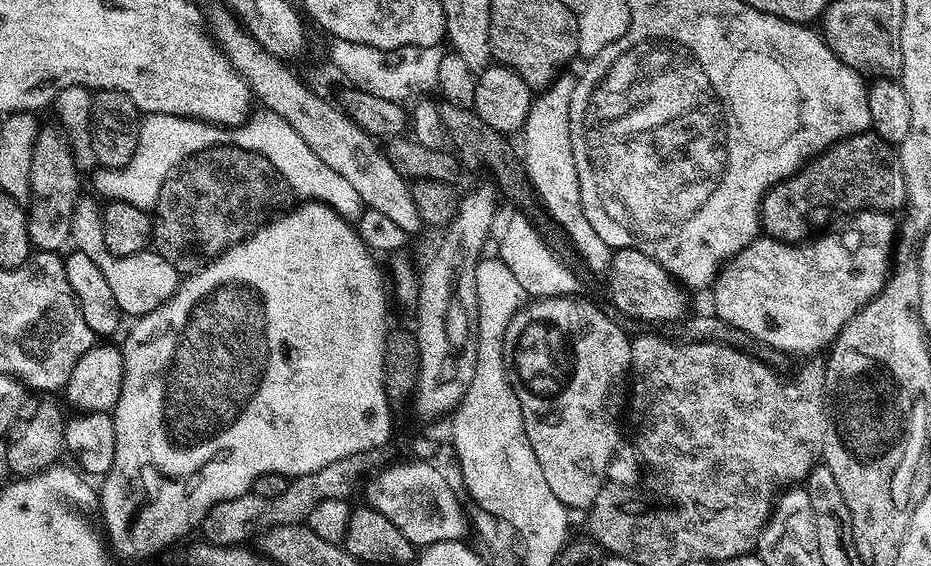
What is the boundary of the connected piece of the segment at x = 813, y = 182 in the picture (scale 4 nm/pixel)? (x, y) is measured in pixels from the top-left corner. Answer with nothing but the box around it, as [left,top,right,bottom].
[760,130,905,244]

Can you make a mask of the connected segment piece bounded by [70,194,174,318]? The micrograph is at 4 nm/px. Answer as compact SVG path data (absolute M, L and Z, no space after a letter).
M81 195L74 206L70 218L71 247L86 254L86 258L90 258L90 262L94 262L94 266L98 266L102 274L106 274L106 282L110 282L115 301L118 302L120 311L125 317L144 316L158 307L162 294L173 291L174 269L170 266L170 262L166 262L155 250L145 250L127 258L110 254L110 250L106 250L106 233L102 227L104 210L101 201L95 195L92 196Z

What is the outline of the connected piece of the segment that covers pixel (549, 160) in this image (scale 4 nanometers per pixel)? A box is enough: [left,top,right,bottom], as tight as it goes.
[522,74,605,250]

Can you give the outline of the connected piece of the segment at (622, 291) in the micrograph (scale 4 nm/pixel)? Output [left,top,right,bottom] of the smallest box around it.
[606,248,684,320]

